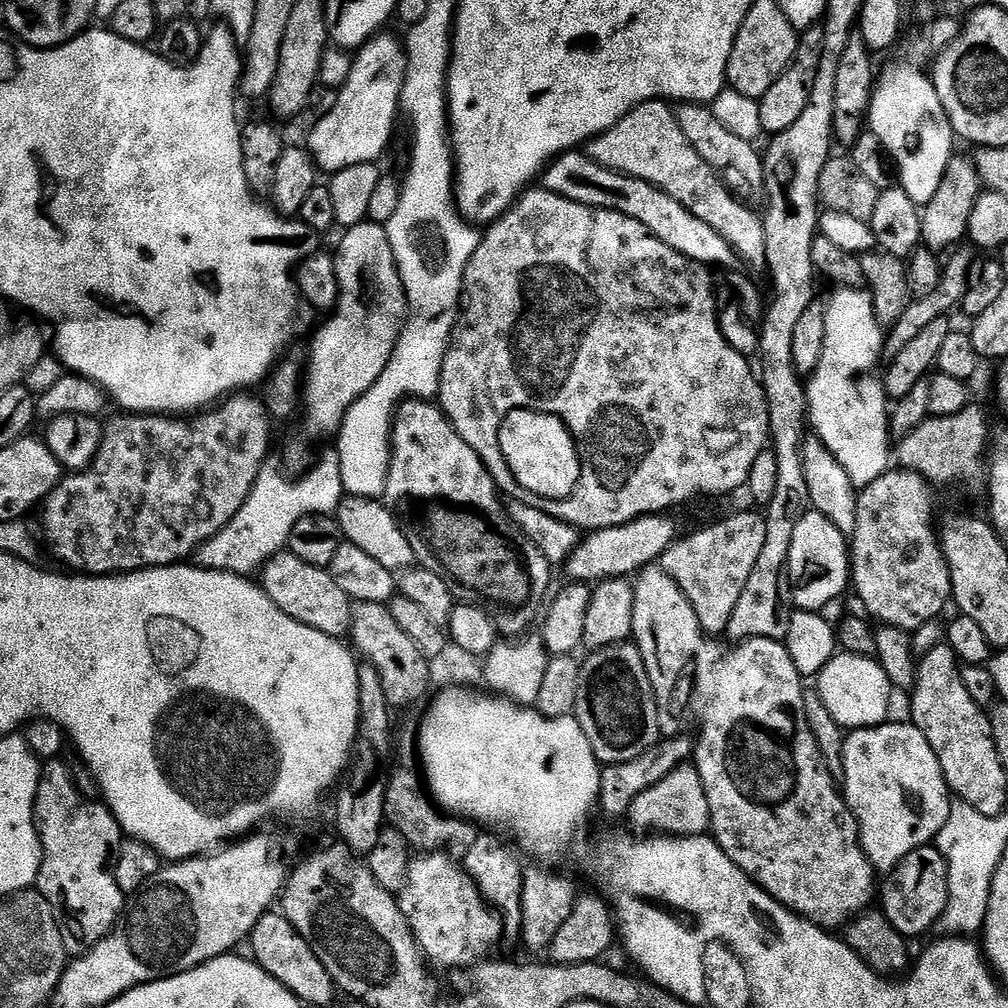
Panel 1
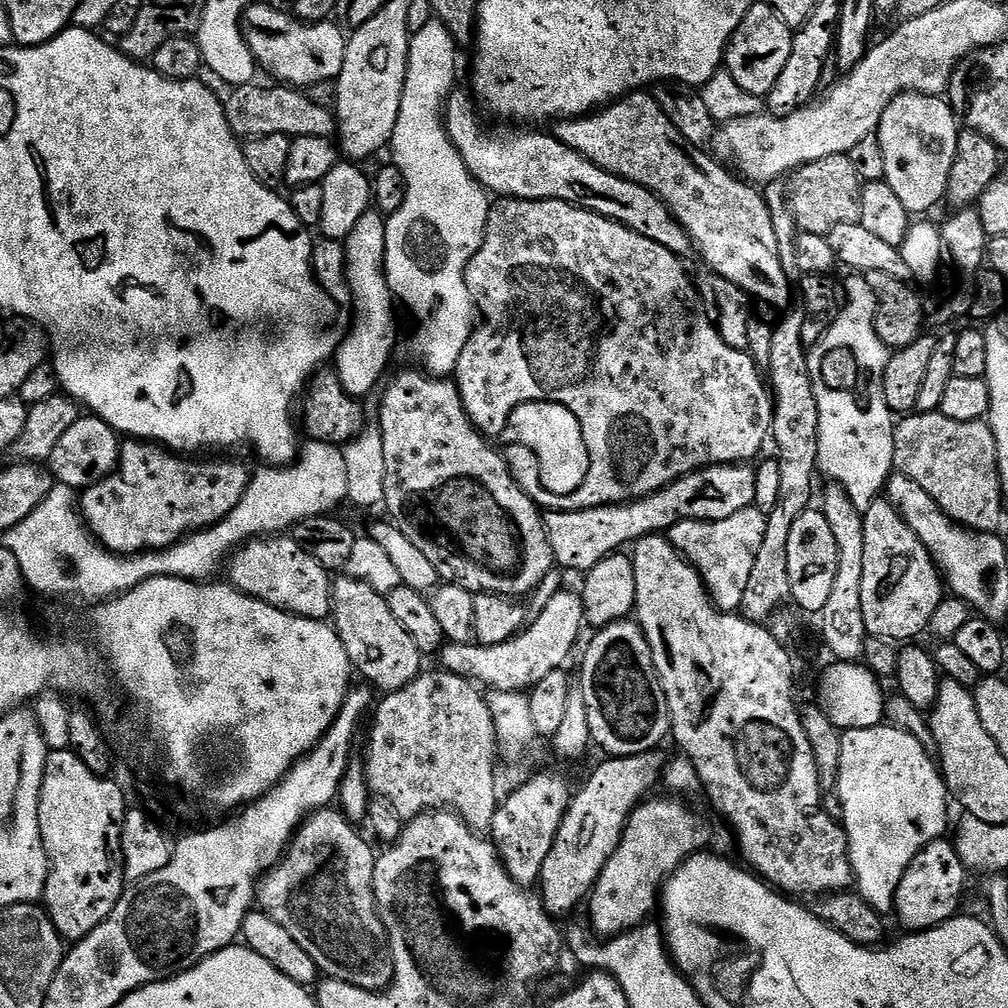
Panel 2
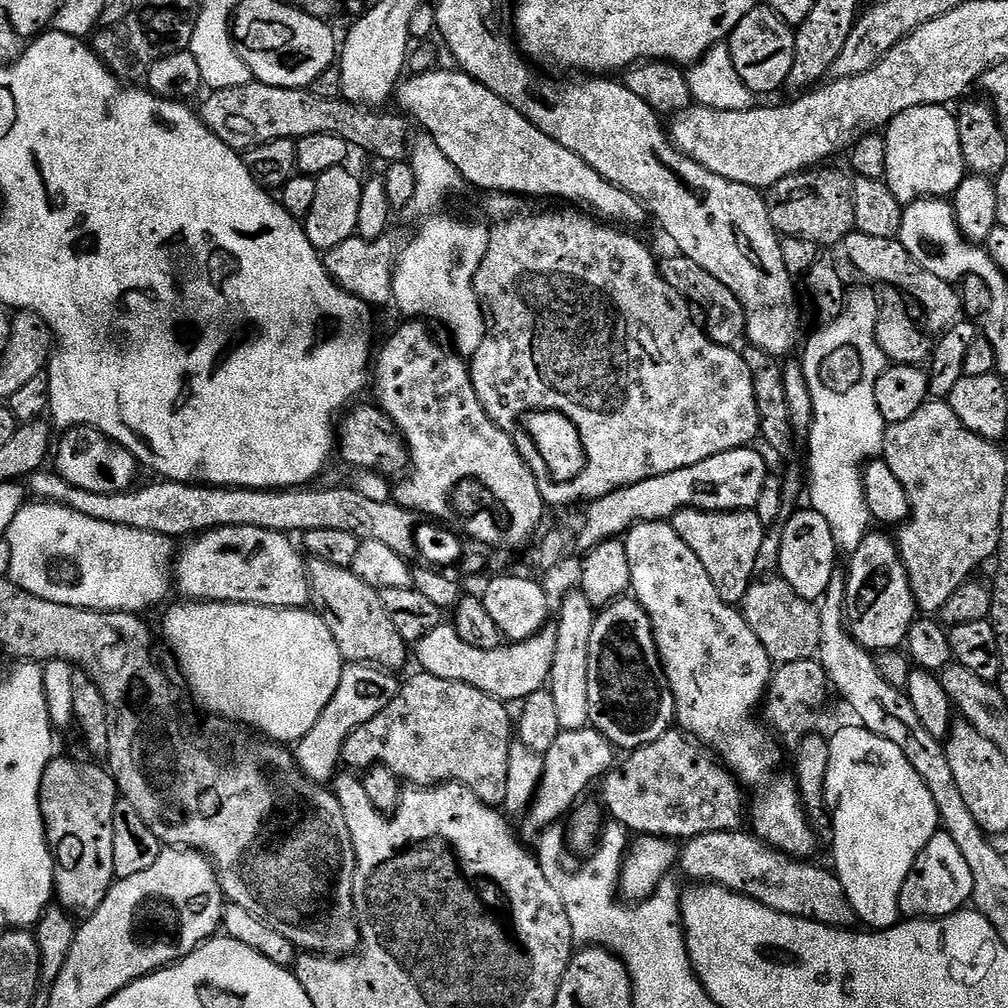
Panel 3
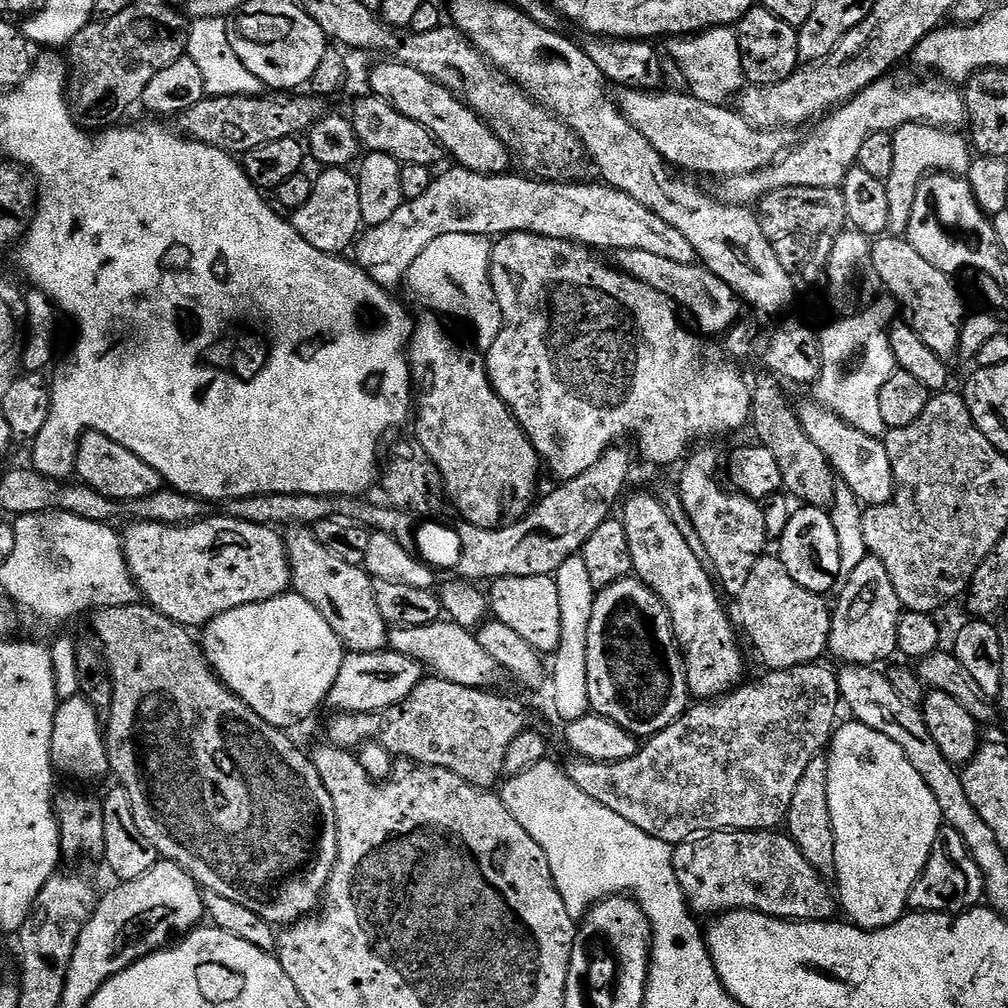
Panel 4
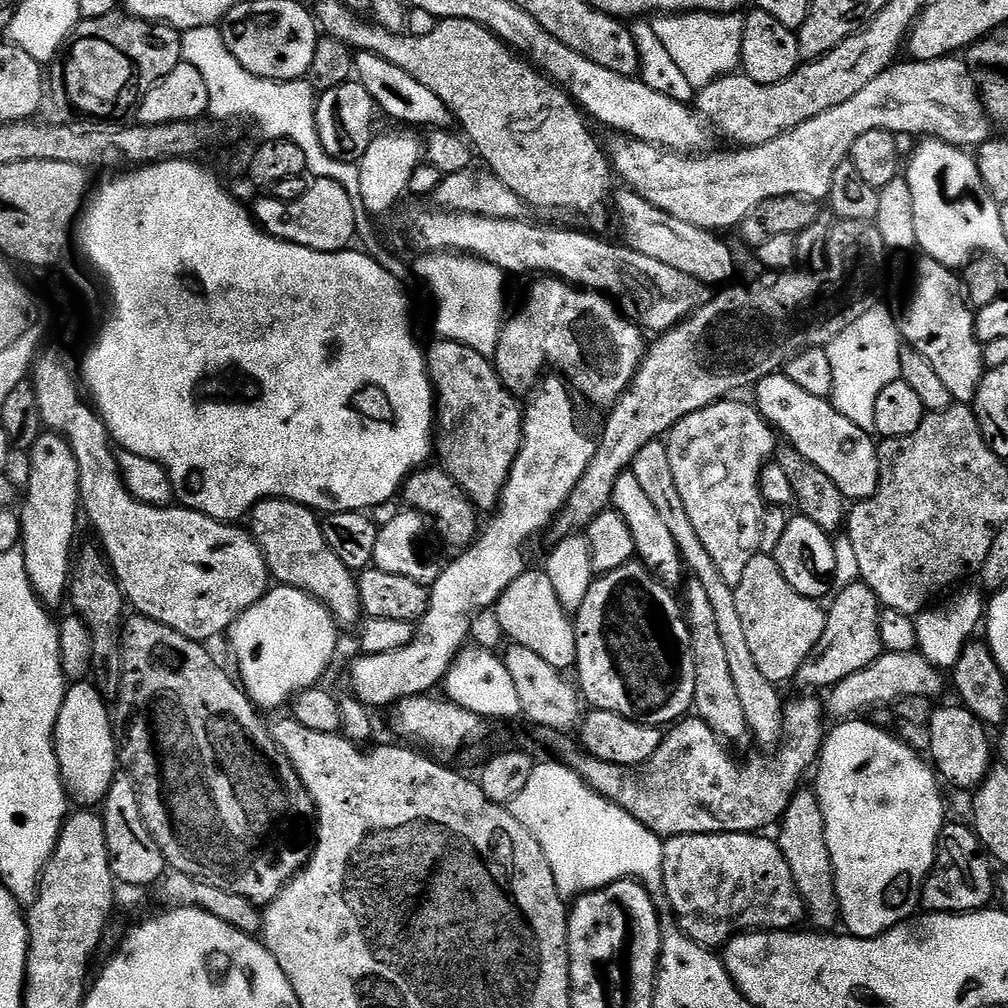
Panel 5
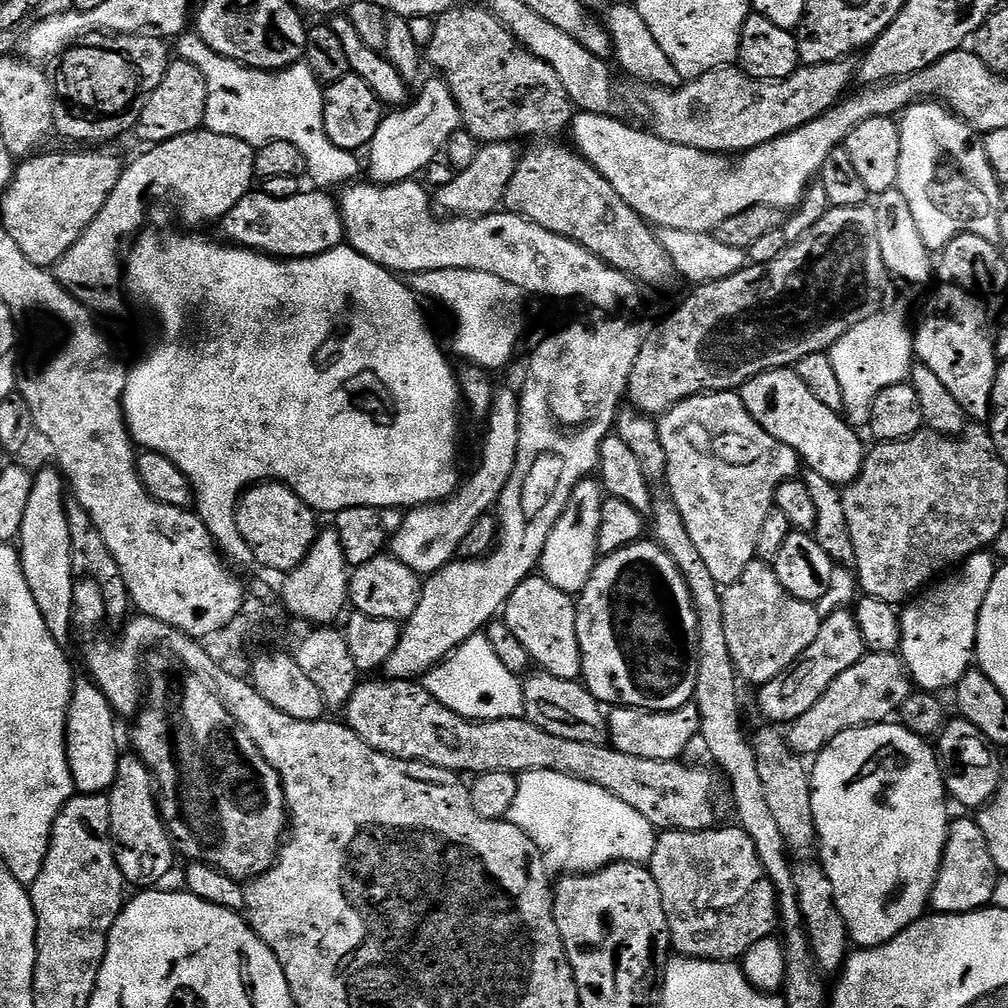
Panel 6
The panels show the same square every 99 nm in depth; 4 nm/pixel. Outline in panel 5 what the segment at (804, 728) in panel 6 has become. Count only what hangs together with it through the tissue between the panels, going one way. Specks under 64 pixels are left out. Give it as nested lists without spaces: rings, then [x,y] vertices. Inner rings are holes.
[[[884,652],[866,670],[858,670],[858,674],[850,674],[850,678],[842,678],[827,693],[826,712],[829,717],[837,716],[843,722],[855,717],[863,708],[880,708],[883,704],[895,705],[902,698],[930,696],[939,698],[944,692],[946,676],[941,669],[932,665],[923,653],[915,652]]]

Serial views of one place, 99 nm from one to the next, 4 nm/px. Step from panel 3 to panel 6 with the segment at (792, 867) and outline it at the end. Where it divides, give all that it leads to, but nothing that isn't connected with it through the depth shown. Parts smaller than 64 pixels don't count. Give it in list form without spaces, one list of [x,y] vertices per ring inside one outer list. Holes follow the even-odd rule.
[[[739,826],[724,827],[706,831],[667,829],[657,835],[650,871],[654,882],[658,882],[658,894],[662,894],[662,910],[666,910],[671,947],[681,956],[736,962],[745,956],[754,942],[769,939],[780,924],[775,888],[750,835]]]

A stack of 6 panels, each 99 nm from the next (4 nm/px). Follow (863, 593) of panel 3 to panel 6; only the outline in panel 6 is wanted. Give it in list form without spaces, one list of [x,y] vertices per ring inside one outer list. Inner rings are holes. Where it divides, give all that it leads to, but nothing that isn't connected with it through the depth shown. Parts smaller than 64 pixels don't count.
[[[839,608],[834,614],[823,617],[820,621],[818,638],[809,646],[795,665],[788,669],[778,680],[766,682],[759,689],[760,712],[765,716],[765,721],[776,726],[788,726],[792,721],[802,718],[822,694],[826,694],[826,686],[842,674],[842,670],[850,670],[854,662],[858,662],[866,655],[864,639],[860,623],[856,620],[855,611],[848,608]]]

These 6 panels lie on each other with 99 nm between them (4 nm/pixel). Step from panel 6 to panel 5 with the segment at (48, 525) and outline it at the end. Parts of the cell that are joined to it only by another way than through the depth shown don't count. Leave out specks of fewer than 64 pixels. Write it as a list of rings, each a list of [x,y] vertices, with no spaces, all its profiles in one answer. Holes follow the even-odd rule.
[[[48,430],[39,436],[34,442],[34,446],[27,453],[28,456],[28,501],[25,502],[24,508],[19,509],[20,514],[20,544],[24,554],[24,565],[26,572],[32,583],[32,589],[36,592],[36,597],[39,598],[40,603],[47,606],[49,609],[56,610],[60,603],[65,603],[66,597],[70,592],[70,577],[74,567],[74,547],[72,543],[76,540],[76,508],[78,512],[78,489],[80,486],[80,475],[78,474],[78,462],[72,453],[72,447],[63,436]]]

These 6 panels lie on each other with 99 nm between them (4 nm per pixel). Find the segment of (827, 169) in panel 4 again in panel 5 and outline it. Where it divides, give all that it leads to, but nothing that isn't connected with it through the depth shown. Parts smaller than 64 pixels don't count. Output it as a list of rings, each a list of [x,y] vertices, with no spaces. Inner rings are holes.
[[[955,55],[944,56],[940,60],[905,59],[887,68],[874,82],[862,86],[854,98],[842,102],[842,106],[834,106],[834,110],[826,110],[826,114],[818,114],[818,118],[810,118],[810,122],[802,122],[794,130],[774,138],[774,142],[766,142],[757,148],[741,147],[736,152],[712,152],[707,154],[681,154],[667,148],[658,148],[650,142],[631,138],[616,138],[610,147],[611,166],[615,175],[625,180],[627,187],[637,192],[646,202],[658,206],[666,214],[674,218],[688,220],[694,226],[709,230],[732,228],[743,224],[762,202],[779,196],[798,196],[813,202],[827,201],[832,189],[832,179],[838,166],[849,159],[854,142],[862,138],[869,130],[886,130],[915,138],[935,138],[945,140],[948,144],[965,150],[975,150],[985,144],[993,135],[994,125],[988,117],[976,84],[972,81],[972,69],[963,59]]]

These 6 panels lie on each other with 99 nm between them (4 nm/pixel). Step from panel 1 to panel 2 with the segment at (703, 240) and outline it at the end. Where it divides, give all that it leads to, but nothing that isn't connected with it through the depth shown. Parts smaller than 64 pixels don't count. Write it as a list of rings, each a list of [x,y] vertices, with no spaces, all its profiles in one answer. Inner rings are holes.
[[[453,91],[444,106],[444,125],[458,154],[462,154],[462,162],[466,162],[470,174],[482,187],[488,189],[489,193],[500,198],[514,200],[561,200],[567,204],[590,210],[594,214],[602,214],[606,218],[617,220],[622,226],[650,238],[650,242],[658,242],[658,246],[666,246],[666,250],[670,250],[678,257],[688,258],[691,252],[693,255],[694,245],[688,233],[676,221],[667,204],[656,197],[655,192],[638,182],[630,182],[626,178],[602,170],[582,154],[570,150],[570,146],[566,146],[562,141],[556,139],[555,135],[548,133],[547,136],[544,132],[511,132],[508,129],[511,127],[508,126],[500,126],[504,128],[496,128],[491,132],[480,121],[481,113],[478,111],[477,105],[470,99],[469,93],[460,91]]]

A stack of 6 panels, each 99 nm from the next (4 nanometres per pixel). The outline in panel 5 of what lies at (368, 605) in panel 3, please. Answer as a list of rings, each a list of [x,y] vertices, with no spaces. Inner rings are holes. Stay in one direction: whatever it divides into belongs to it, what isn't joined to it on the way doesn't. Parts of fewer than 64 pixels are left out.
[[[269,498],[257,502],[250,513],[251,520],[250,531],[255,536],[262,554],[268,562],[271,579],[277,585],[297,588],[311,594],[315,600],[319,600],[328,607],[328,612],[337,625],[353,624],[356,626],[361,623],[362,609],[357,573],[348,568],[346,562],[342,562],[342,558],[338,558],[338,554],[334,554],[334,550],[330,550],[330,542],[326,542],[321,517],[313,509],[307,508],[304,504],[296,504],[293,500]]]

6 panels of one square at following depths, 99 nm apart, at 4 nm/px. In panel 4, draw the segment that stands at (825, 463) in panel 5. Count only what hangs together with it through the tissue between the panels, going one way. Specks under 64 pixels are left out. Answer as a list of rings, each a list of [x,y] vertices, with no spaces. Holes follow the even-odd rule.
[[[811,403],[799,405],[798,415],[802,429],[809,435],[810,442],[818,446],[828,460],[829,466],[842,481],[843,487],[849,488],[858,497],[861,505],[870,508],[877,508],[890,502],[894,485],[890,458],[886,454],[883,439],[862,434],[862,430],[850,427],[845,420],[829,412],[823,404]]]

